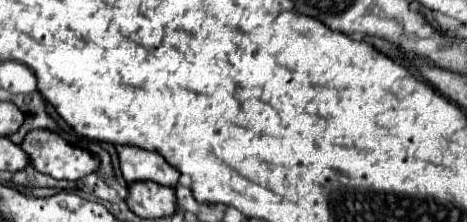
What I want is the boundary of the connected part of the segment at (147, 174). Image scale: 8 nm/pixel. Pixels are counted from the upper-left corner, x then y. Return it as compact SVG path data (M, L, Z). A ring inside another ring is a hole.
M117 146L119 160L121 160L121 172L127 184L133 182L157 182L163 186L175 188L179 184L177 170L165 162L165 158L157 152L139 150L135 146Z

